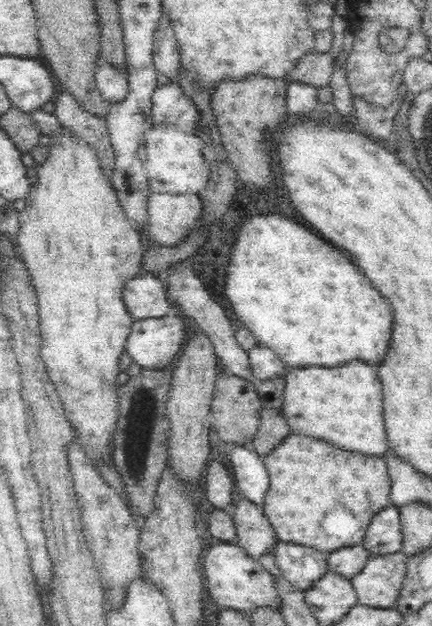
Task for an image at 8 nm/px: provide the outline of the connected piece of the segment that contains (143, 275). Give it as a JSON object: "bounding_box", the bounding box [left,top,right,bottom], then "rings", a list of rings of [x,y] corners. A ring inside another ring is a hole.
{"bounding_box":[122,270,172,320],"rings":[[[142,270],[136,278],[126,280],[122,290],[122,302],[128,316],[134,320],[150,320],[172,314],[172,306],[166,300],[166,286],[162,278]]]}

